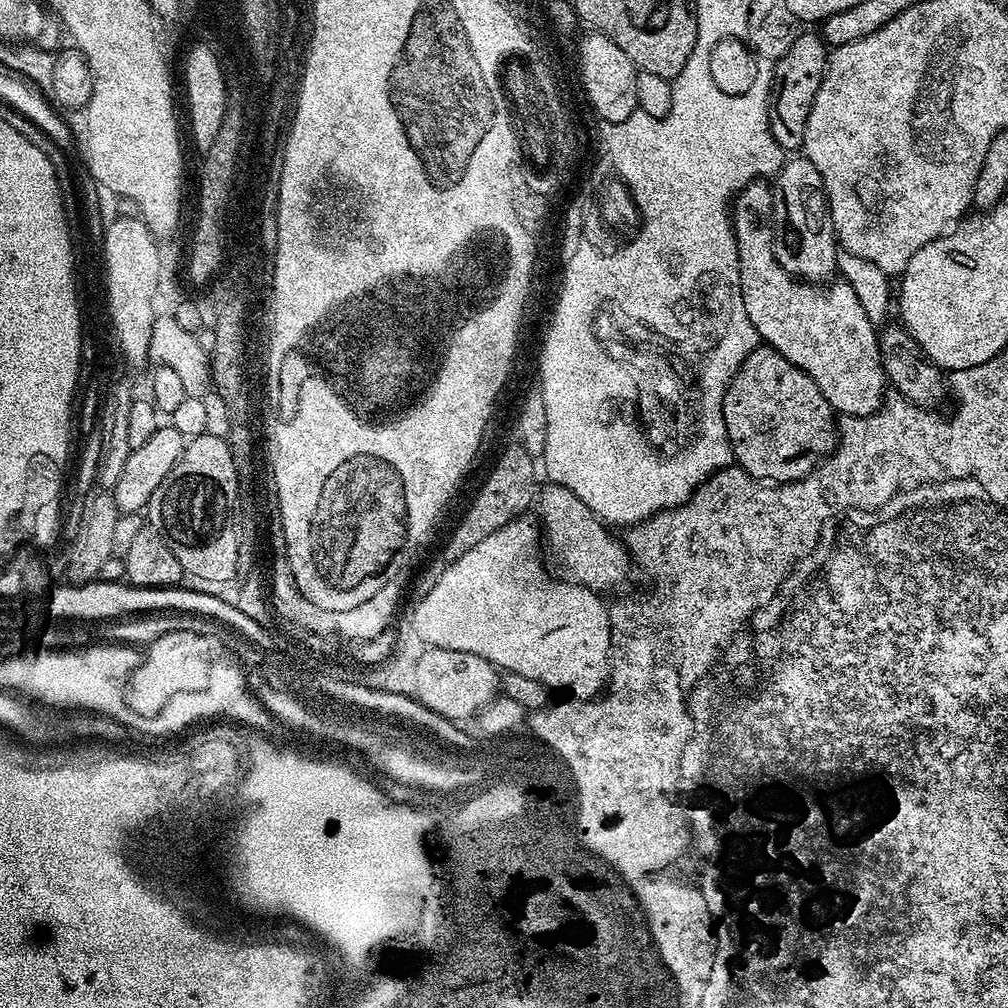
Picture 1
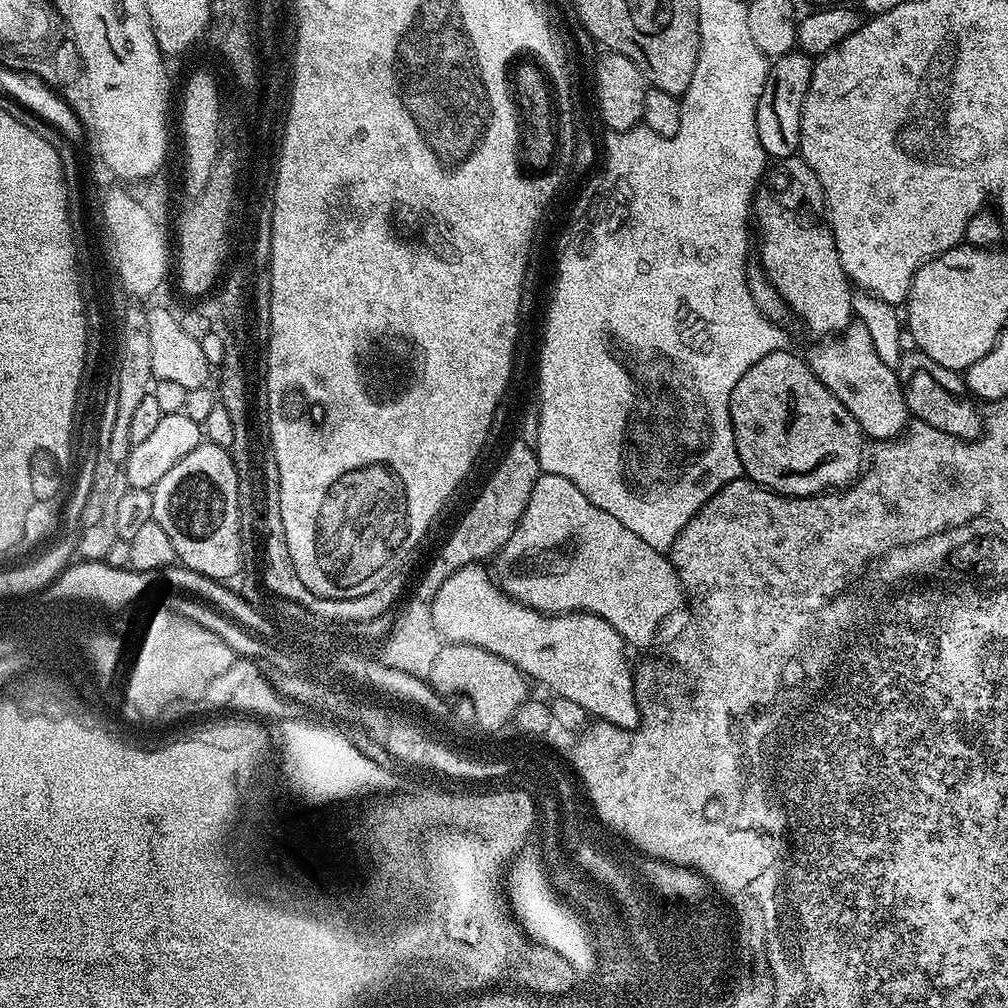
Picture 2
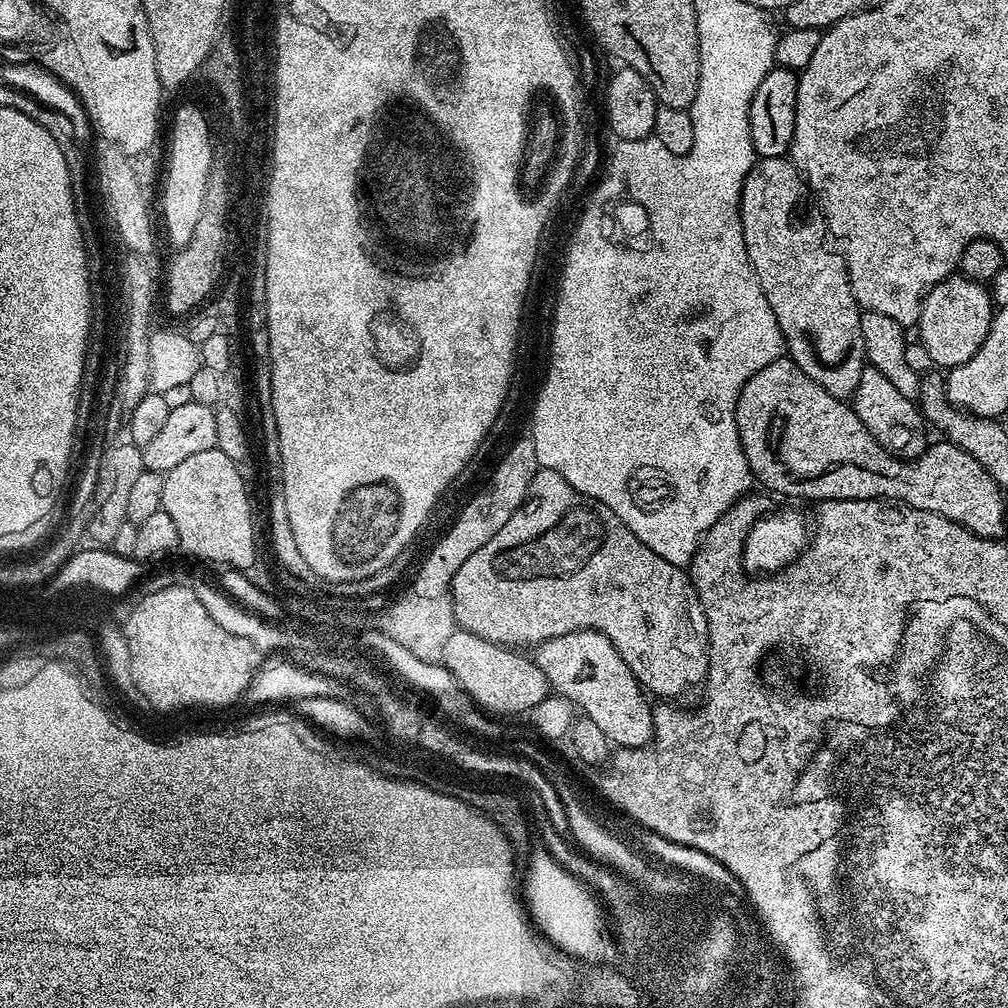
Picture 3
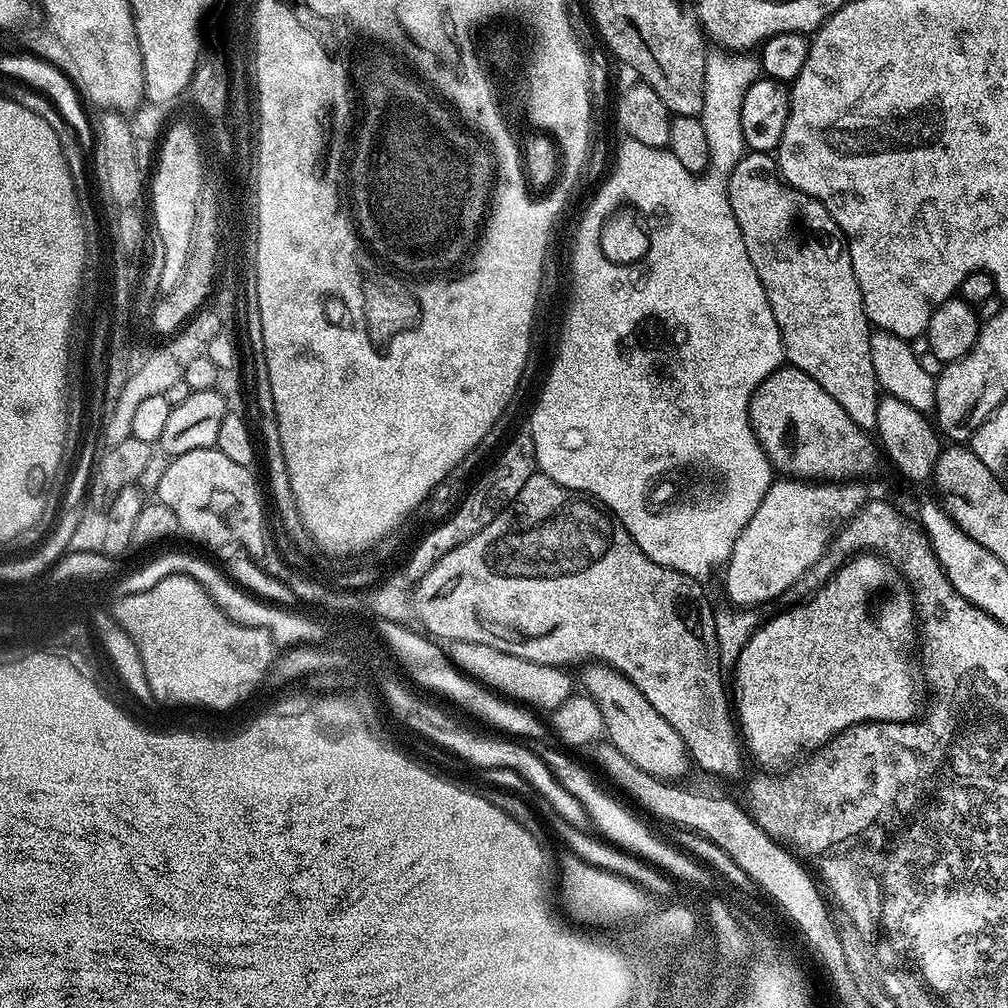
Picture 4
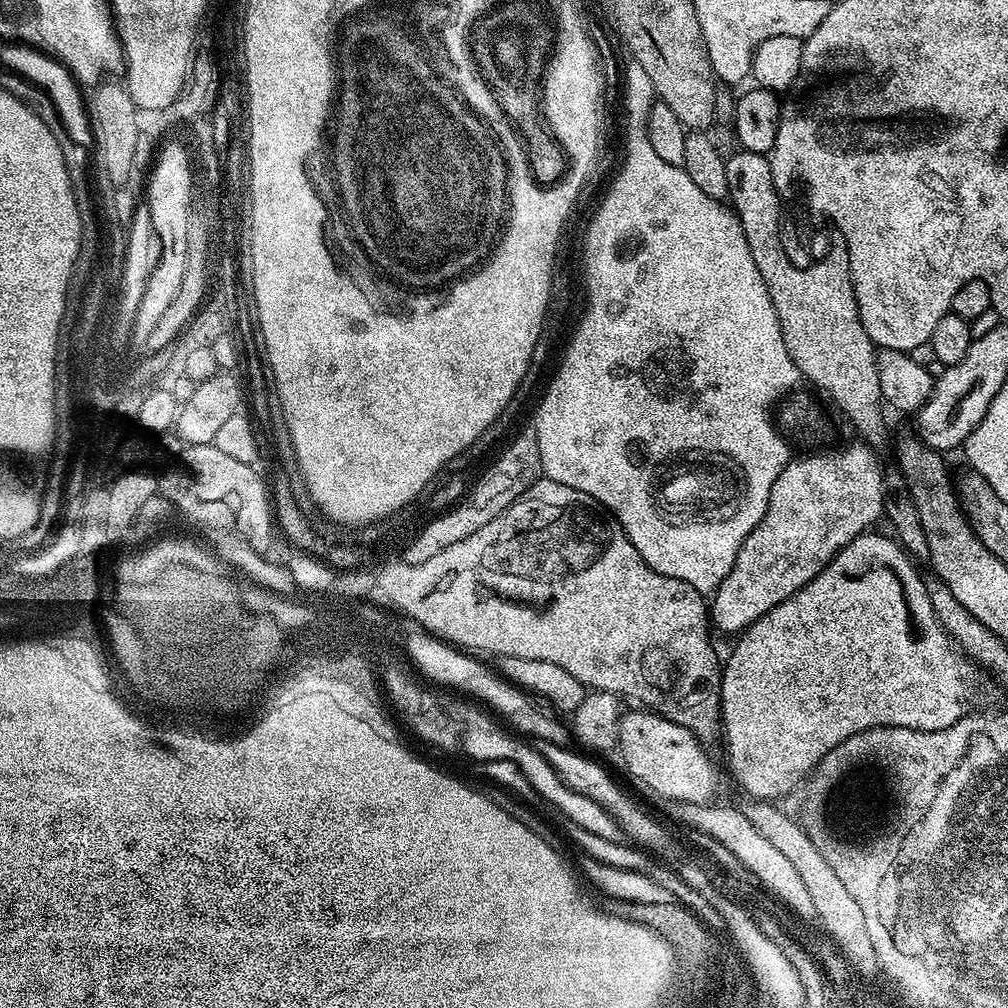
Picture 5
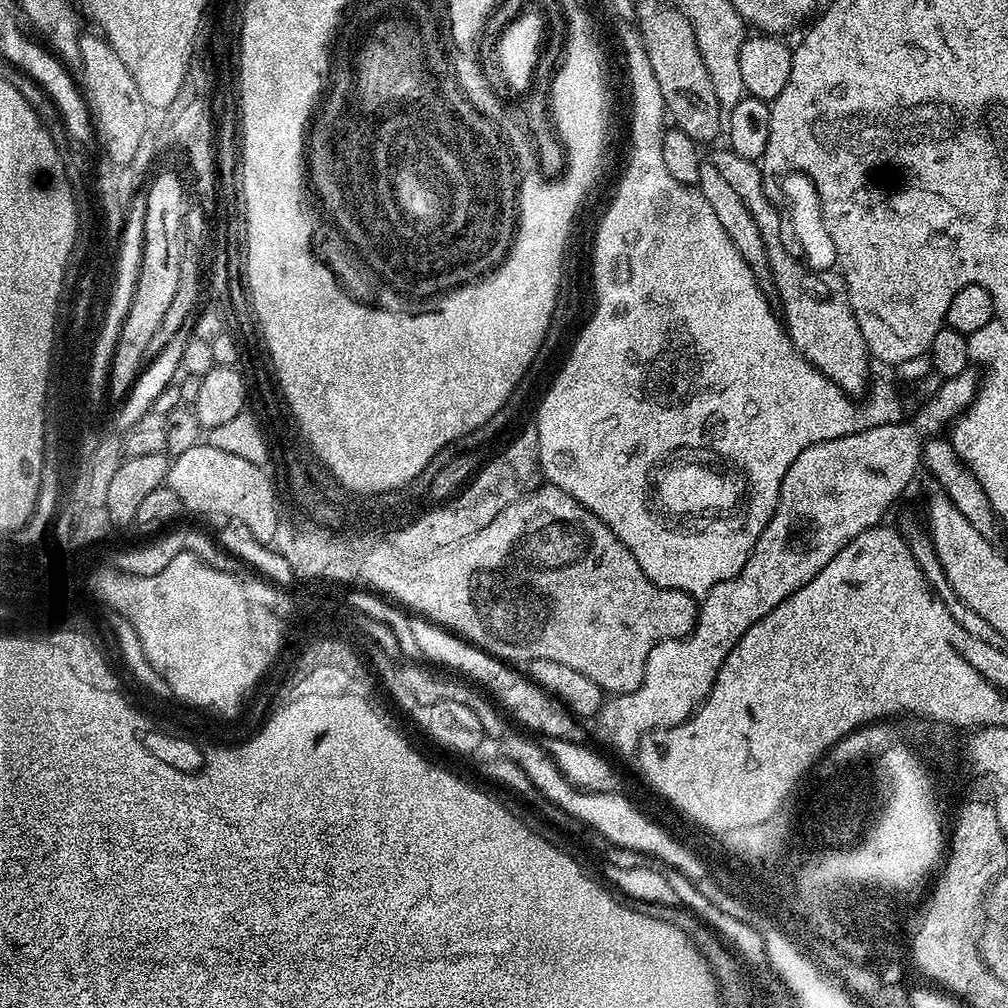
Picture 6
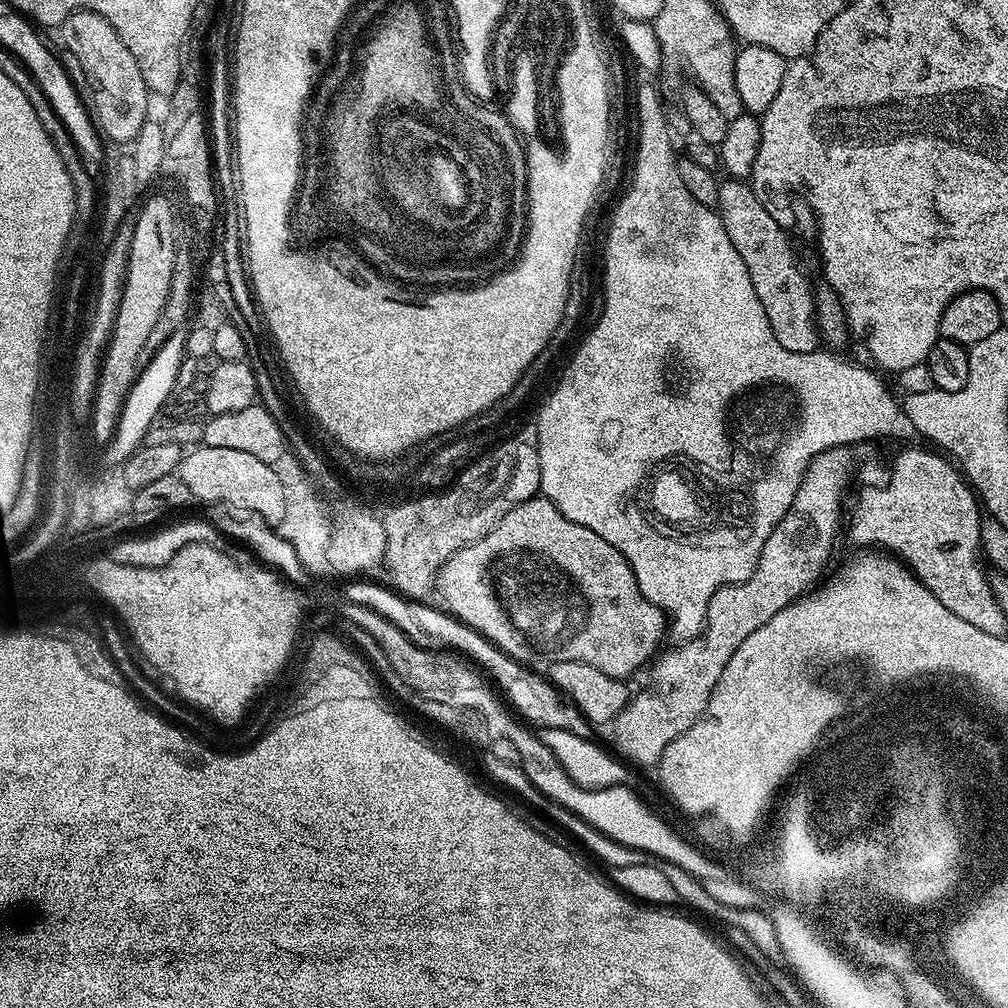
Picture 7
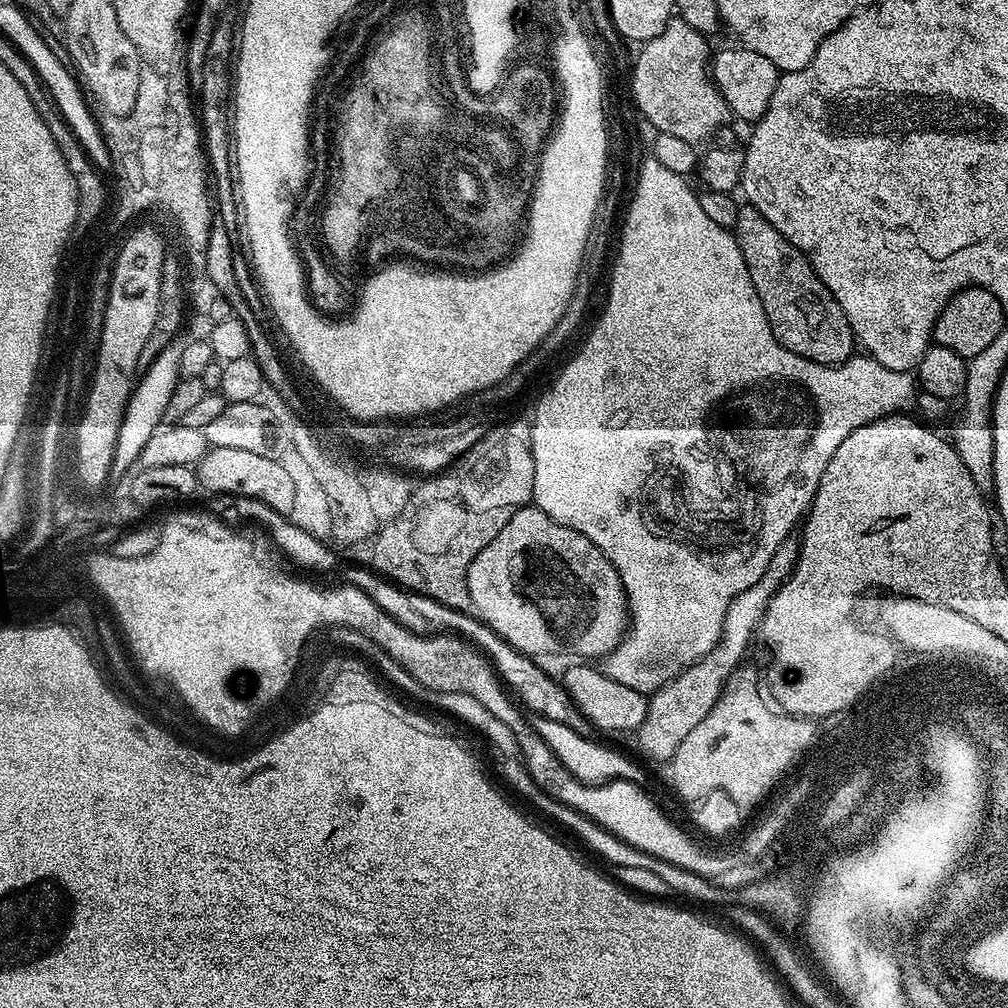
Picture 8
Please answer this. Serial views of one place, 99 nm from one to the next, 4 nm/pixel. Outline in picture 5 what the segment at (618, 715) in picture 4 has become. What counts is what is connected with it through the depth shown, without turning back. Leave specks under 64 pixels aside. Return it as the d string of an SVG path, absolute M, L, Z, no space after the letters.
M628 712L620 718L620 743L618 752L624 755L624 764L628 772L636 780L641 780L652 792L665 796L668 800L678 800L683 804L706 804L716 792L716 768L710 757L704 753L705 745L696 736L686 730L686 726L678 726L667 715L656 712Z

